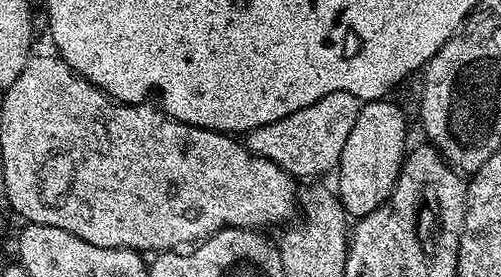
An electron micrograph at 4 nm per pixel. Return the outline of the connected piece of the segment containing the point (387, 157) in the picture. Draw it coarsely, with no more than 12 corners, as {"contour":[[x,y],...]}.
{"contour":[[391,99],[364,102],[335,170],[346,214],[390,197],[407,156]]}

